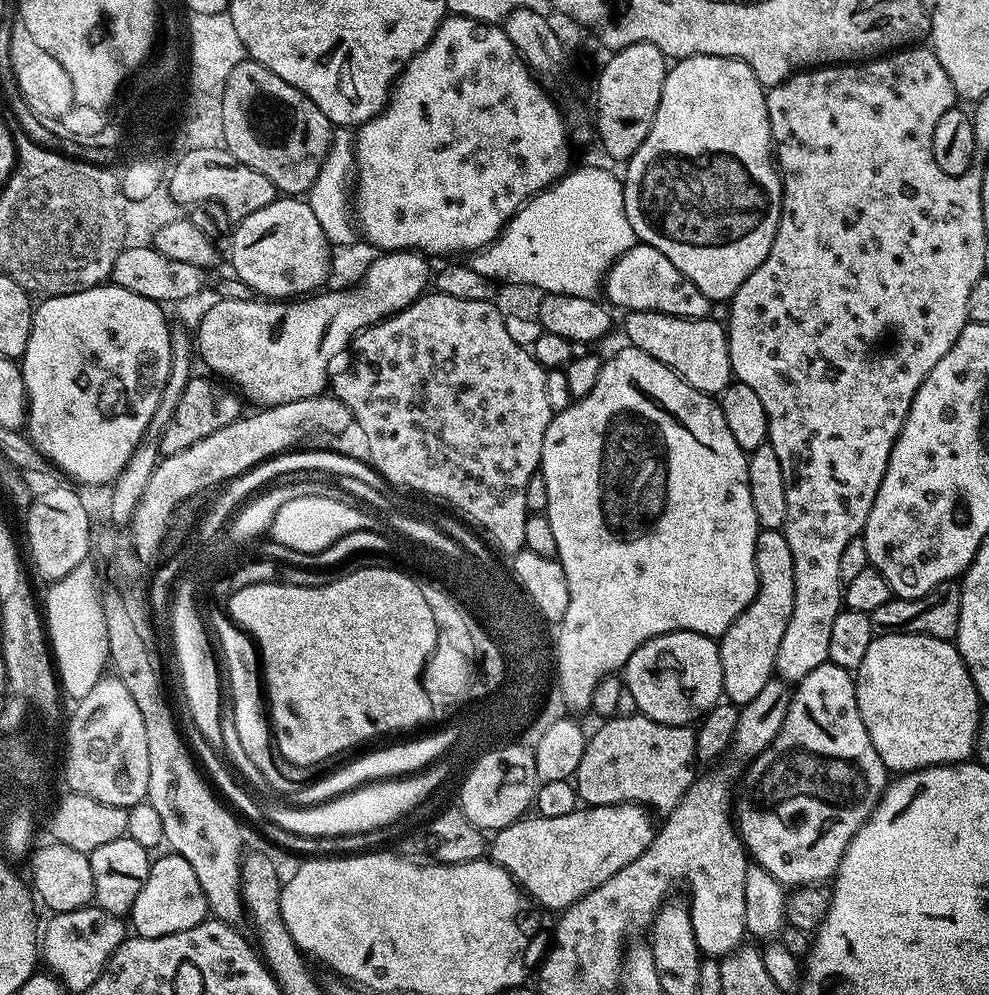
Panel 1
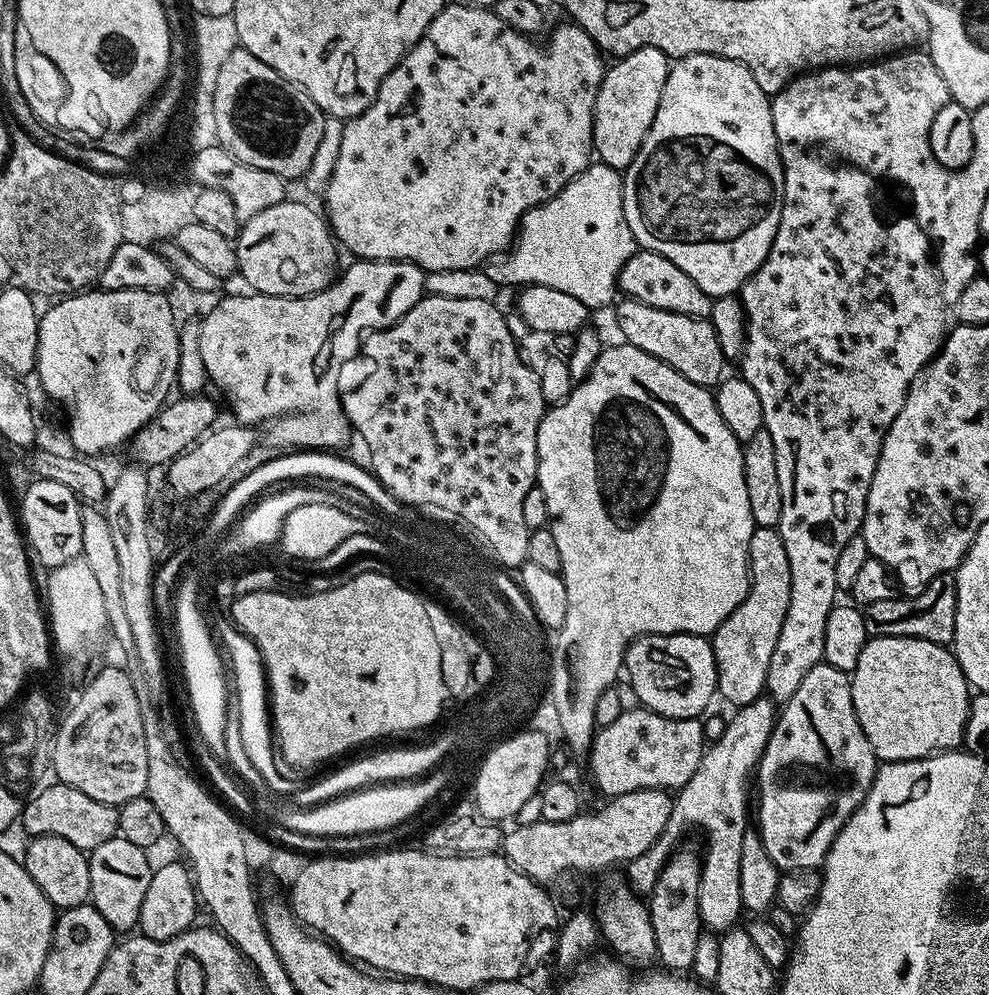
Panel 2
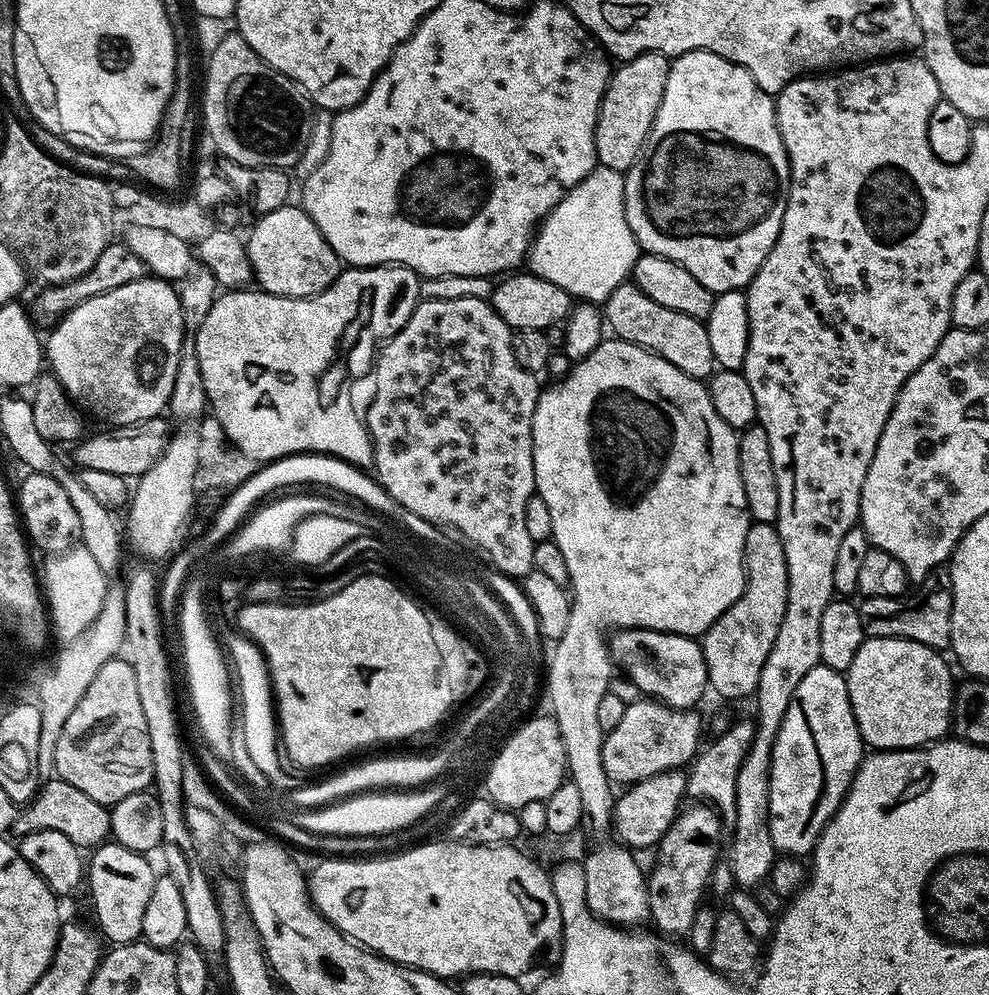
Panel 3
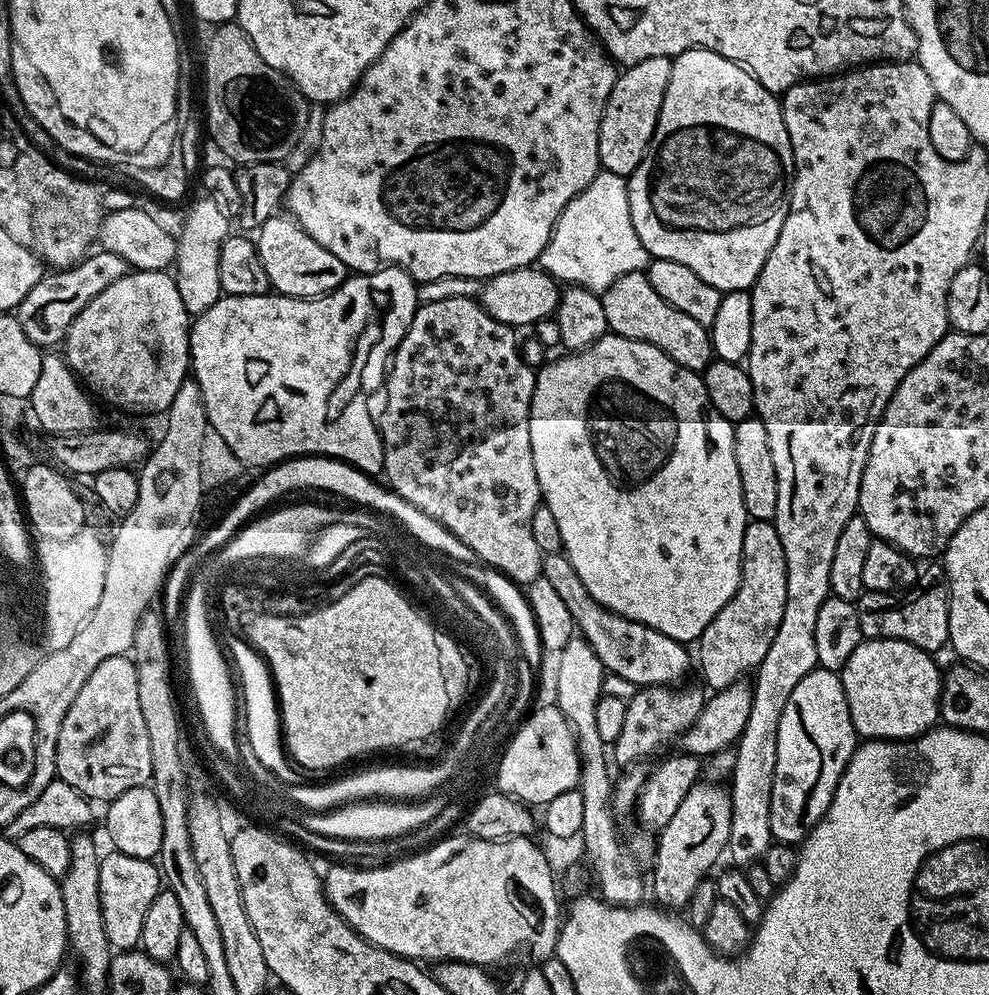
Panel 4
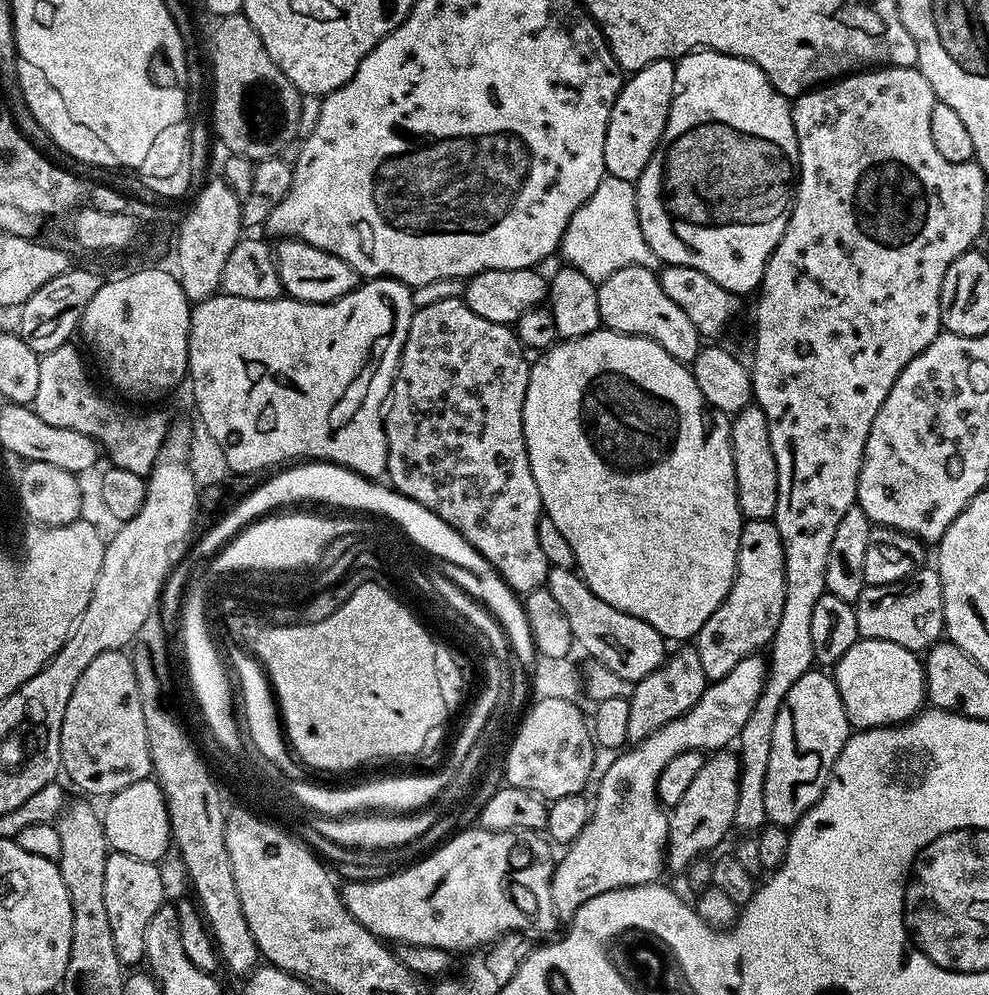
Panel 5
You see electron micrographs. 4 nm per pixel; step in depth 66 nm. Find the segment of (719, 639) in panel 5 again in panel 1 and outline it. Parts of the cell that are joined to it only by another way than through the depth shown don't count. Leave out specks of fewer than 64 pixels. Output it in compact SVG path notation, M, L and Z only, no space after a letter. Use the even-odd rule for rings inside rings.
M765 528L756 536L756 573L758 590L750 606L746 606L746 610L742 610L738 618L734 618L732 625L718 640L722 658L724 696L732 699L736 706L751 702L765 688L766 682L773 680L778 646L782 646L782 634L786 634L786 625L790 623L790 618L794 614L794 554L790 554L790 542L786 542L783 531Z

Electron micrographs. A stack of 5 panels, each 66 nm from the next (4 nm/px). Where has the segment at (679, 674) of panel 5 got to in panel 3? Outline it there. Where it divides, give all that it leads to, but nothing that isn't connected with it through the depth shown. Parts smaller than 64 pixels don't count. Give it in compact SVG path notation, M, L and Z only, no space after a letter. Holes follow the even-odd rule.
M641 698L633 704L626 704L626 714L622 714L618 726L605 735L602 746L602 766L608 779L613 785L627 786L654 774L691 765L702 747L700 731L706 728L705 721L704 724L700 721L698 713L690 708L672 708L651 698Z

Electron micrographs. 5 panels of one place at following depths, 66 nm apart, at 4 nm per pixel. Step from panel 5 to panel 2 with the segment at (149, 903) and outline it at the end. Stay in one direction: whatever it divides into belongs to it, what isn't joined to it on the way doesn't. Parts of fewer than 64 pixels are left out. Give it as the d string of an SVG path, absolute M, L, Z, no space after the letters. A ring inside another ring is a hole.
M119 834L93 848L88 856L90 902L117 934L131 933L139 925L142 898L146 898L146 889L154 871L154 864L148 861L148 856L145 849L134 846L134 842L126 842L126 838Z

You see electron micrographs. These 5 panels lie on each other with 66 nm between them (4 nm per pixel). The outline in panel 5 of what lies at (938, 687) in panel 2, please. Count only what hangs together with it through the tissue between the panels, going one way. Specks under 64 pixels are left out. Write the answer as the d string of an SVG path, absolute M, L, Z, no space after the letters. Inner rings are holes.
M863 638L857 640L856 644L850 646L850 650L846 650L846 654L842 654L842 658L834 665L834 679L849 725L856 730L903 724L905 720L911 720L926 704L923 659L917 653L906 650L906 646L897 646L894 642Z

